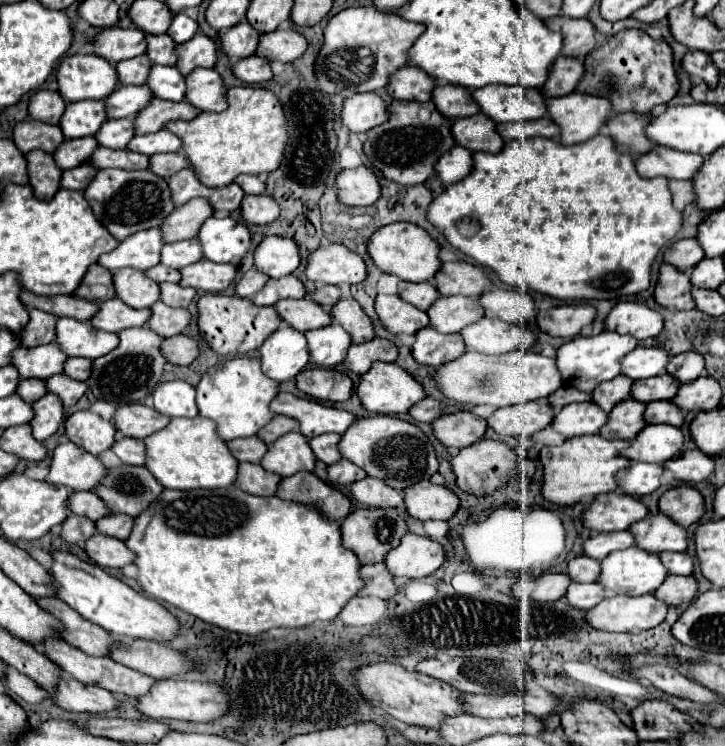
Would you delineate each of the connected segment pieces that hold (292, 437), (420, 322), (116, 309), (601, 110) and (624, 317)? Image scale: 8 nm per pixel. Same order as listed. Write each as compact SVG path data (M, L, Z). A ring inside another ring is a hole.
M289 432L267 448L261 466L279 476L293 476L301 470L311 472L315 466L315 456L301 432Z
M379 294L375 300L375 312L381 320L381 326L395 336L415 334L417 330L429 324L429 318L423 310L413 308L413 304L407 304L397 294L395 296Z
M119 298L97 302L97 306L97 314L89 322L93 328L103 332L121 332L125 328L145 326L149 320L149 310L133 310Z
M579 92L549 98L545 106L551 120L561 128L561 144L579 144L599 134L611 110L609 100Z
M619 302L605 318L605 330L629 334L637 340L657 336L663 328L663 316L639 302Z

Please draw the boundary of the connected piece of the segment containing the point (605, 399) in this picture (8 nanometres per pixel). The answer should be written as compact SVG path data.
M623 374L617 376L617 378L613 378L613 380L609 380L609 382L605 382L605 384L599 384L599 386L591 392L593 402L595 402L597 406L601 406L601 410L611 412L611 408L613 408L617 402L629 398L631 384L633 384L633 380L629 380L629 378L623 376Z

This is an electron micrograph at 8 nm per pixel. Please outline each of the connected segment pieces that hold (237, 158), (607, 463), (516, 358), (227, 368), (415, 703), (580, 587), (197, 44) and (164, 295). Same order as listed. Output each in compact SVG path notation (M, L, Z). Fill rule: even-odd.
M237 86L227 90L229 108L225 112L197 114L189 122L169 122L165 130L181 140L181 152L187 156L189 166L197 172L201 184L221 188L231 184L239 174L273 172L281 164L281 154L287 142L285 114L277 96L265 88Z
M599 434L593 436L575 436L565 440L559 446L559 454L553 452L553 464L547 454L539 454L539 460L543 464L543 486L541 496L547 502L559 504L559 506L571 506L577 502L585 502L601 492L613 492L617 488L615 474L621 468L629 466L629 460L621 456L621 450L625 450L629 442L625 440L605 440Z
M521 350L497 356L481 352L463 352L457 360L451 360L451 364L443 364L437 370L435 382L439 392L457 404L463 406L489 404L495 408L547 398L549 394L563 386L563 380L557 372L557 364L553 358Z
M237 356L231 360L221 360L209 368L197 384L199 416L213 420L217 424L217 434L223 440L255 436L273 418L269 402L277 396L277 392L279 384L261 372L261 362L257 358Z
M377 662L363 666L355 674L357 686L363 694L363 698L375 706L387 712L389 716L413 724L413 726L423 726L423 728L433 728L439 730L441 720L445 716L459 716L461 712L461 692L455 690L451 684L445 684L441 680L429 678L427 674L419 674L415 670L405 670L399 664L393 662Z
M573 582L565 592L567 602L573 608L579 610L591 610L595 604L599 604L605 598L605 588L601 588L597 582Z
M197 34L185 44L177 44L177 70L187 76L193 68L213 68L217 60L217 46L211 38Z
M163 282L159 284L159 290L161 290L161 302L167 304L167 306L177 306L177 308L187 308L189 302L195 298L195 290L193 288L183 288L179 284L169 284L169 282Z

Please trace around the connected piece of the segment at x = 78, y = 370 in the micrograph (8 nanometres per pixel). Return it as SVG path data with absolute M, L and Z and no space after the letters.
M67 358L63 374L73 380L87 380L91 374L91 360L89 358Z

